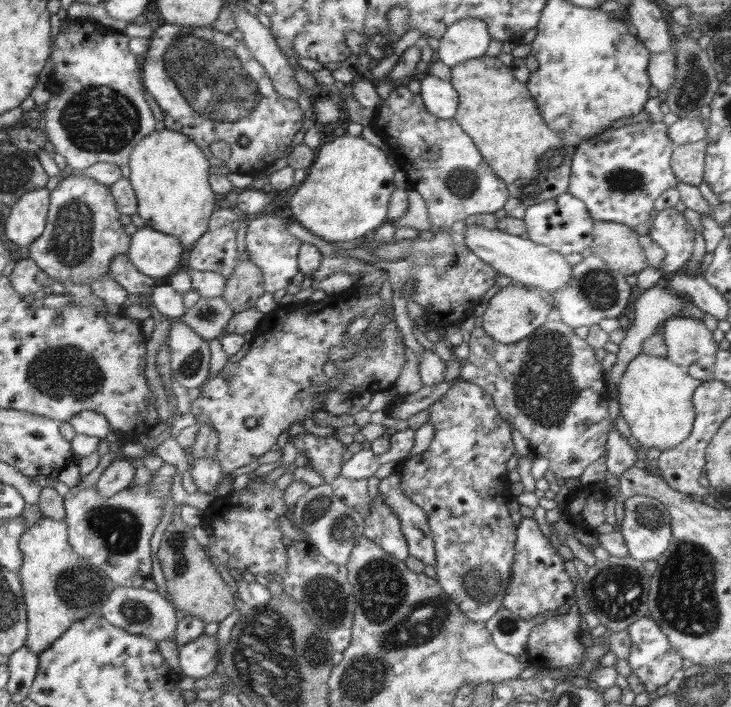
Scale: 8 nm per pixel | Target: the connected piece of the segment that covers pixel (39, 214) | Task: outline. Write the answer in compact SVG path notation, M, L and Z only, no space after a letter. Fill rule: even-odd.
M46 187L22 192L5 221L4 234L8 240L27 247L44 232L50 192Z

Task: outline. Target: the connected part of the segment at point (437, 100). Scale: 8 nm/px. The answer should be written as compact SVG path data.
M430 74L420 83L420 96L426 109L439 119L454 119L458 110L458 91L452 83Z

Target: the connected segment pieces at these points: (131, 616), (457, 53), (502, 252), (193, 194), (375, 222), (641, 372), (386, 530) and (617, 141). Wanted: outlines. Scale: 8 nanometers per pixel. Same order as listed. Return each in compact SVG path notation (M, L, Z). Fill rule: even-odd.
M120 585L113 588L100 611L101 616L110 624L132 634L144 635L156 643L162 642L162 640L174 642L176 626L178 626L176 613L177 610L172 602L158 591Z
M464 18L452 24L440 40L440 48L435 50L435 60L450 66L451 68L462 62L479 58L489 54L493 43L488 26L478 18Z
M482 225L465 226L464 245L494 271L510 276L517 284L534 286L550 293L568 286L572 280L573 267L568 264L565 255L498 228L491 230Z
M168 129L144 136L129 157L130 184L138 199L136 212L144 218L146 227L178 237L188 252L206 230L214 209L218 208L219 196L208 181L211 166L208 157L194 139Z
M355 135L336 137L320 145L306 179L289 202L292 217L327 242L371 235L388 221L388 200L397 188L395 169L396 166L388 162L388 153L364 138Z
M640 352L626 368L618 382L618 402L620 414L629 424L631 435L646 448L656 448L660 452L674 448L692 434L692 424L696 418L696 409L692 403L692 394L702 380L693 378L687 370L674 364L666 357Z
M381 495L371 502L369 516L364 518L363 536L376 542L384 551L398 560L409 556L409 549L403 536L400 520L392 510L383 504Z
M650 118L638 124L630 123L617 130L608 129L593 138L584 139L576 146L576 154L572 158L568 193L584 201L584 206L594 220L610 221L626 224L630 227L644 223L654 211L654 201L668 188L676 189L679 180L672 171L672 152L677 147L669 136L669 125L653 122Z

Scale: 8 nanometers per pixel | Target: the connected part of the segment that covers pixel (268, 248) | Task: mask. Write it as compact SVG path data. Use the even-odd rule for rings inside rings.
M266 212L258 216L246 217L247 231L246 251L248 260L255 263L262 270L264 290L274 293L276 290L287 288L294 274L298 274L298 251L301 242L286 230L286 219L274 212Z

